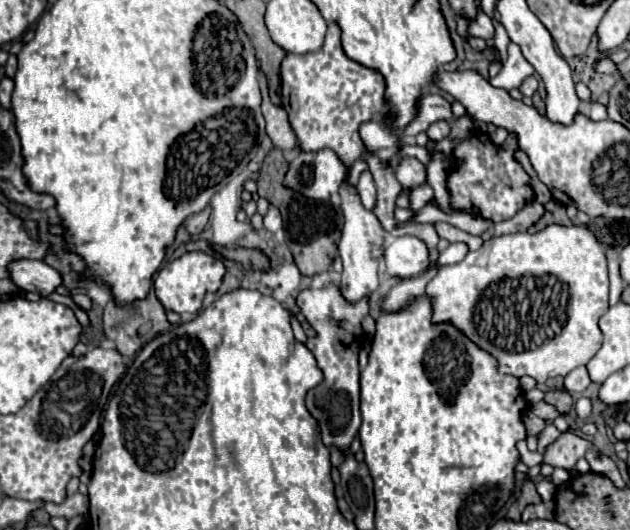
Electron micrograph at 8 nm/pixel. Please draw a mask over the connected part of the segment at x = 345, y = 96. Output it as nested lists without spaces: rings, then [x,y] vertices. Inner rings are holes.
[[[329,23],[325,43],[319,51],[305,55],[285,53],[281,61],[281,105],[289,115],[291,129],[297,137],[297,149],[333,149],[343,165],[351,169],[367,151],[359,135],[359,125],[383,113],[387,101],[383,101],[383,77],[379,77],[375,69],[351,61],[343,53],[339,25]]]

